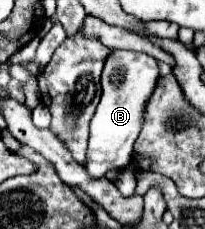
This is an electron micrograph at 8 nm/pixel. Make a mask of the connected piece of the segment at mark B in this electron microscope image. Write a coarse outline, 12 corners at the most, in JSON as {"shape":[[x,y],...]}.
{"shape":[[114,49],[90,123],[86,171],[124,169],[158,61]]}

